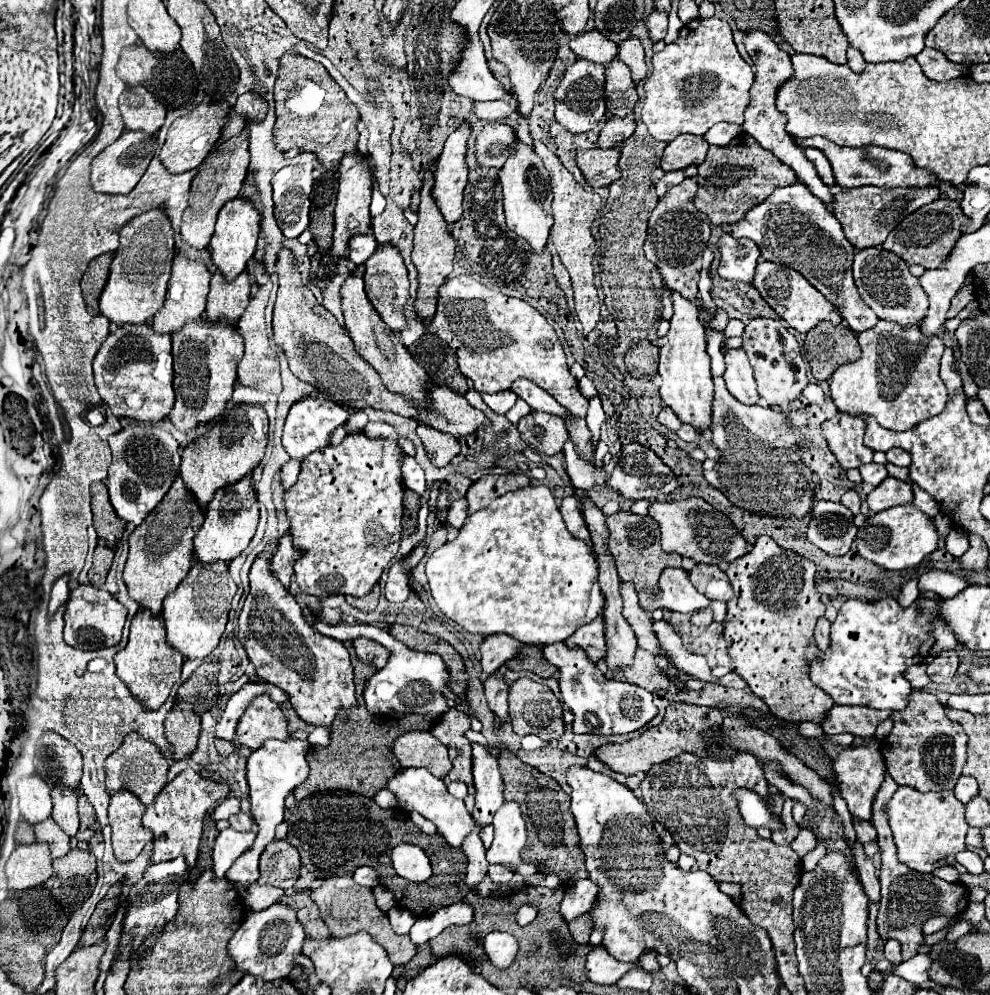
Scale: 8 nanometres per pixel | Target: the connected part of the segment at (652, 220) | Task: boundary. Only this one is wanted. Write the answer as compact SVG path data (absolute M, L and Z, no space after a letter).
M687 177L683 183L671 187L649 217L645 257L655 263L669 289L677 289L687 299L697 299L697 281L701 269L701 255L709 241L709 223L705 215L693 205L697 193L695 177Z

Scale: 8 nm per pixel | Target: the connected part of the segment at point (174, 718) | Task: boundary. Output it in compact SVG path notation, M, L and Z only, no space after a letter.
M177 703L165 719L165 739L171 745L173 759L189 757L197 747L201 719L193 713L189 703Z

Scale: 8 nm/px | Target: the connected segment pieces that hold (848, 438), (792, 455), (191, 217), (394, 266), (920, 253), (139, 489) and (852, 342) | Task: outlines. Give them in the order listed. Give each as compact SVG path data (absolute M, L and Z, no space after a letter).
M837 413L833 419L823 421L821 429L843 469L861 467L871 461L873 451L863 443L865 421L861 415Z
M705 327L705 331L707 331L707 353L709 353L709 357L711 357L711 375L713 375L713 383L715 383L715 395L713 395L713 423L711 423L711 435L713 435L713 445L719 449L719 453L721 453L721 457L719 457L719 461L717 461L717 465L711 469L711 471L707 471L705 473L705 479L709 481L709 485L713 485L715 489L719 489L733 505L737 505L737 507L741 507L741 509L745 509L745 511L749 511L749 513L759 513L759 515L769 515L769 517L785 517L785 519L801 519L801 515L805 515L811 507L805 507L805 503L803 503L803 509L801 509L801 499L809 499L809 503L813 505L815 503L815 483L811 481L811 469L801 461L801 457L799 457L799 453L795 451L795 447L799 445L799 441L803 439L803 429L807 427L807 413L803 411L803 409L791 409L791 411L783 411L783 409L779 409L779 407L759 407L759 405L753 405L753 407L747 407L747 405L743 405L743 403L737 403L737 399L727 391L727 387L725 387L725 381L723 381L723 375L721 375L721 371L725 371L725 363L723 363L723 355L719 355L719 347L721 347L721 341L723 341L723 333L719 333L719 331L713 331L711 327Z
M243 131L241 135L229 139L229 143L225 141L221 147L217 147L207 159L205 163L201 163L193 183L191 183L191 193L189 193L189 205L185 209L183 221L181 221L181 239L183 243L187 243L193 251L203 251L209 245L209 239L213 235L213 225L217 219L219 209L235 199L241 191L241 185L245 181L245 173L247 173L247 165L249 165L249 137L247 131Z
M379 245L379 249L365 263L363 279L365 279L365 293L371 301L371 305L381 315L381 319L385 321L385 325L391 331L405 329L407 327L405 305L409 301L409 277L407 277L407 267L405 267L399 251L391 245Z
M937 199L937 201L929 203L927 207L921 207L915 213L911 213L907 219L903 219L889 233L883 247L887 251L897 253L909 265L923 265L925 269L935 269L943 261L947 261L947 257L951 255L957 239L963 235L961 227L965 223L969 223L969 221L965 219L965 213L961 211L959 201L955 201L955 199Z
M129 425L109 437L109 447L113 453L105 481L109 489L109 501L123 521L141 525L141 519L145 519L145 515L157 507L173 481L179 477L179 445L169 431L157 425Z
M821 321L805 337L805 357L811 365L815 379L829 379L831 373L849 361L855 361L861 355L857 335L849 331L845 323L833 325Z

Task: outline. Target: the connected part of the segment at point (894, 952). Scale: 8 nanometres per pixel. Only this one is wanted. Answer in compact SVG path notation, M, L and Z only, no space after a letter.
M895 939L887 941L885 947L883 947L883 951L885 951L885 957L887 957L891 963L901 963L901 945L899 945Z

